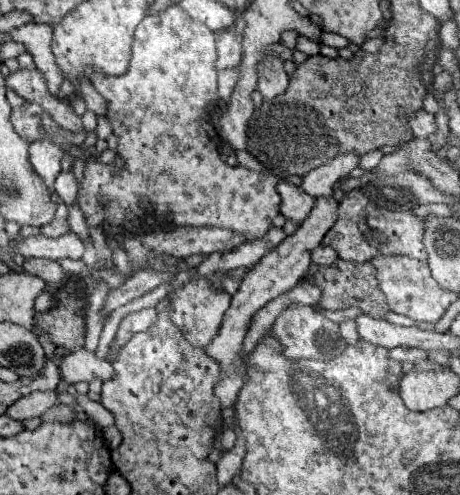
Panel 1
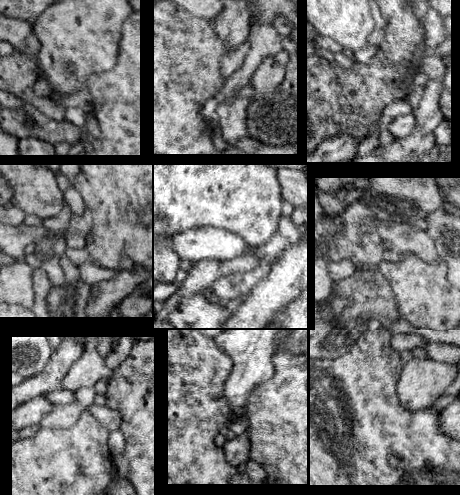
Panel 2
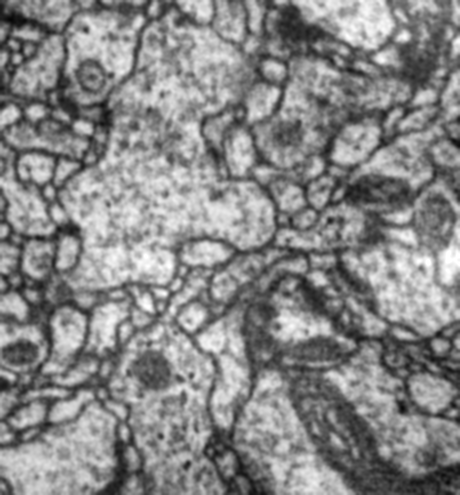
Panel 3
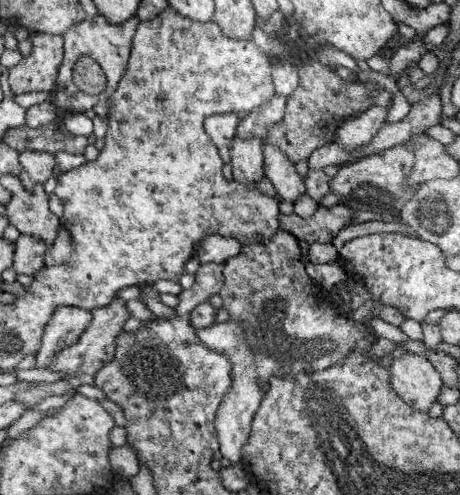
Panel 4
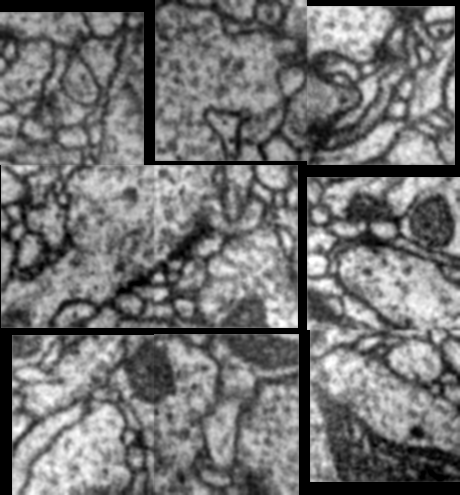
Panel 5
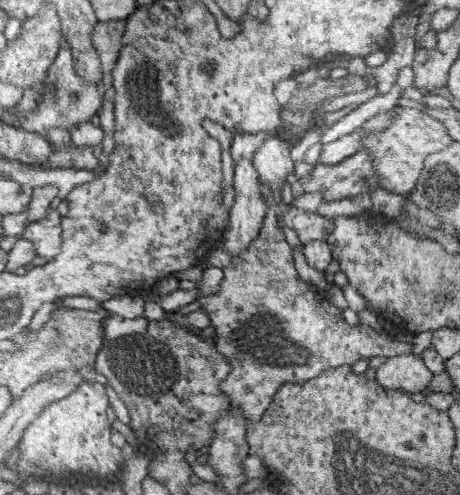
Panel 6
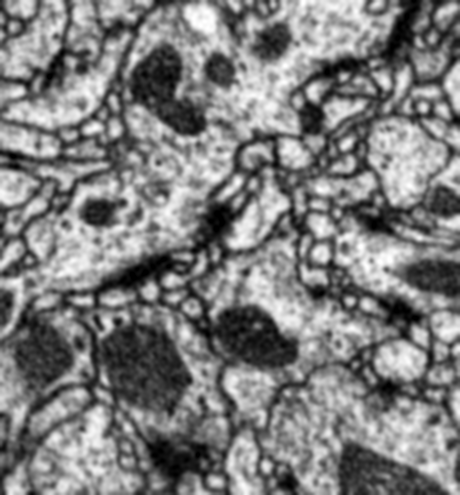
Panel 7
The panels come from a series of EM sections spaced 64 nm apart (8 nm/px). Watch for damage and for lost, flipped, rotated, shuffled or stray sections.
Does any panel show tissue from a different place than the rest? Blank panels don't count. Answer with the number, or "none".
none

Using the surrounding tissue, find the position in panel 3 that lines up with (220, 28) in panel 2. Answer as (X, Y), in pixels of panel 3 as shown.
(219, 35)

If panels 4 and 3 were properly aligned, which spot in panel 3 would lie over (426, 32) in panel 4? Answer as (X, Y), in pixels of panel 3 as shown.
(438, 29)

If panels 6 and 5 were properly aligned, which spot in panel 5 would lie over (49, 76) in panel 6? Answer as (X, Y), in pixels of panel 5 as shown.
(44, 90)

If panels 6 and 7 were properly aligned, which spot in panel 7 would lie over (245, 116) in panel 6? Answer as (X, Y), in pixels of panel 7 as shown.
(260, 117)

